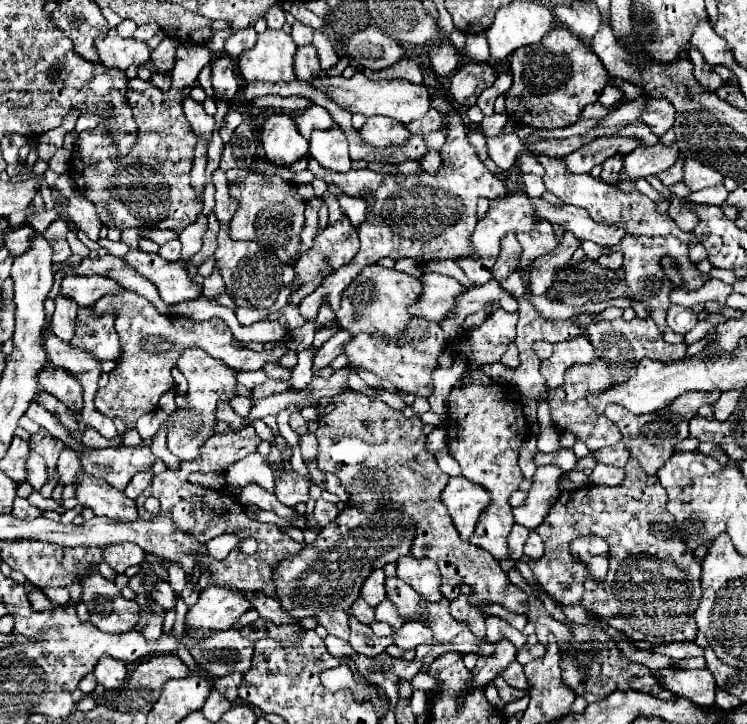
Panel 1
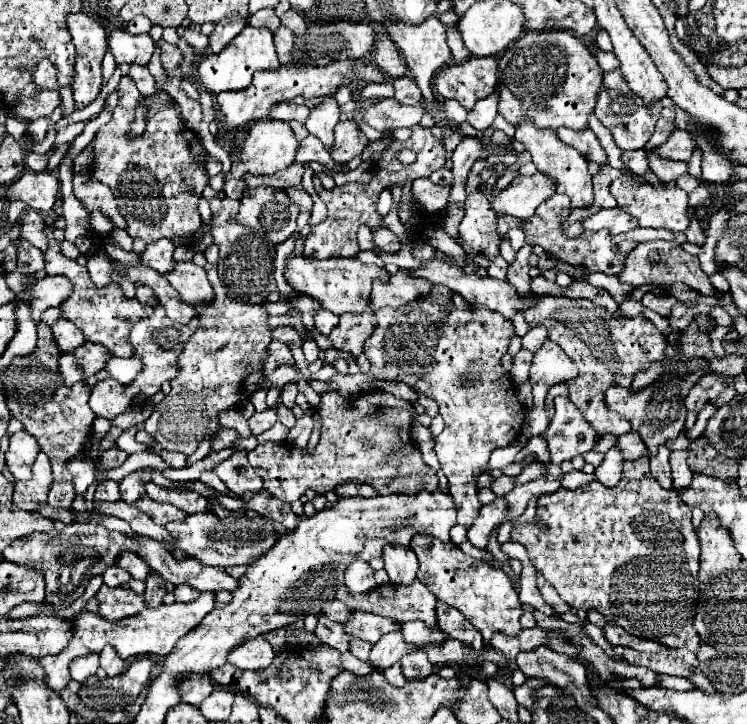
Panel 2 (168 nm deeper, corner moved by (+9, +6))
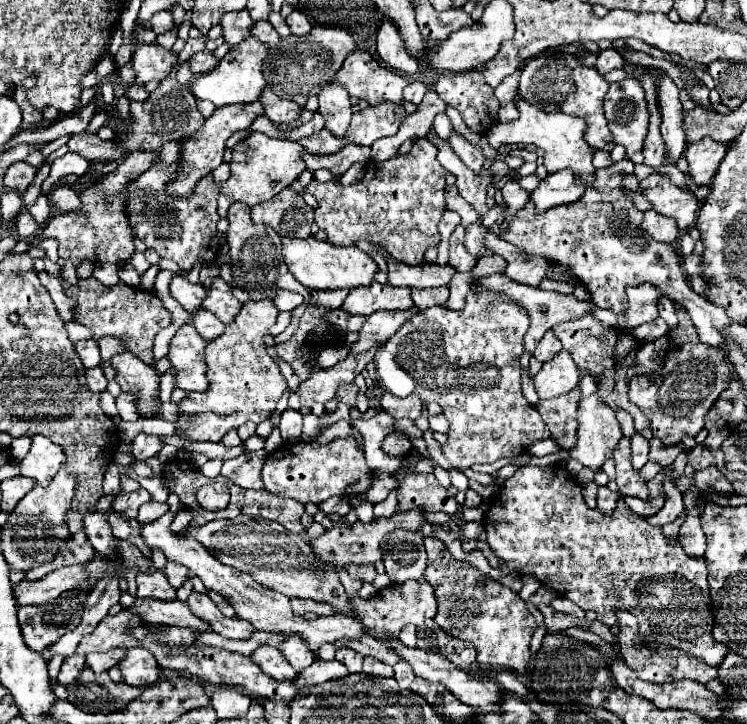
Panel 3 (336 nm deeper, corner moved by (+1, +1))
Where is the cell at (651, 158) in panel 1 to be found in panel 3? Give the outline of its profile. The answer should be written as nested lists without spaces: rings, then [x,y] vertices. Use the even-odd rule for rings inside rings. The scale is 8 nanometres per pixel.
[[[703,138],[701,142],[695,142],[685,150],[683,156],[689,162],[691,176],[693,176],[693,182],[697,186],[709,184],[713,180],[725,152],[727,152],[727,146],[717,144],[711,138]]]

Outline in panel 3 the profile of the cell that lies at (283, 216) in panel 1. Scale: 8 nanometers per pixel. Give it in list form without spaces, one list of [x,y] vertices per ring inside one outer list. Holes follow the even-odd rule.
[[[291,186],[283,188],[273,200],[251,208],[251,218],[271,226],[279,236],[309,238],[313,224],[313,208]]]

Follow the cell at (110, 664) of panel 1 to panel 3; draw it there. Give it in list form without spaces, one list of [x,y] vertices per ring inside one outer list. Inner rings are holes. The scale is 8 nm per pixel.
[[[129,648],[127,658],[119,662],[119,668],[123,672],[123,680],[139,688],[155,684],[155,680],[163,678],[163,672],[155,662],[155,656],[145,648]]]

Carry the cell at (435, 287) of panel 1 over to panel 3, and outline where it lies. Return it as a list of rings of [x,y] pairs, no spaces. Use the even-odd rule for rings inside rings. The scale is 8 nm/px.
[[[373,280],[369,288],[355,288],[353,292],[349,292],[341,310],[345,310],[347,314],[363,316],[369,316],[377,310],[409,310],[415,306],[409,290],[411,288],[395,288]]]

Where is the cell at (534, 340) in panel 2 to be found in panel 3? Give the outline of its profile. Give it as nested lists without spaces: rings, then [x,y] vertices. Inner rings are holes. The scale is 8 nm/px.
[[[549,330],[549,332],[543,336],[543,340],[537,344],[537,348],[535,348],[535,358],[541,360],[541,362],[547,362],[547,360],[551,360],[555,354],[559,354],[561,350],[563,350],[563,346],[561,346],[559,340],[555,338],[553,330]]]

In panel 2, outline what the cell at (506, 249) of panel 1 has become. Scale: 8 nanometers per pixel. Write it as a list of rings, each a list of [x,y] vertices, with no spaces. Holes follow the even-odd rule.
[[[481,191],[467,196],[465,215],[459,226],[459,243],[467,253],[485,253],[489,259],[499,255],[501,237],[497,233],[497,215],[493,211],[491,200]]]

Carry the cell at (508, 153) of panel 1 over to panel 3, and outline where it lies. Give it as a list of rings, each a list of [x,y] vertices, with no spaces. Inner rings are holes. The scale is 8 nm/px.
[[[457,226],[453,236],[451,236],[451,242],[449,242],[451,246],[449,246],[449,262],[447,262],[457,272],[469,272],[477,264],[477,258],[473,258],[467,252],[463,238],[465,238],[465,226]]]

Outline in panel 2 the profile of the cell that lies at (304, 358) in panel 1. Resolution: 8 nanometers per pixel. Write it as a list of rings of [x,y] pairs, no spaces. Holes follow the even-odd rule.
[[[279,397],[279,401],[277,401],[273,407],[265,409],[263,413],[255,413],[255,415],[249,419],[249,427],[251,427],[251,433],[253,433],[253,435],[259,435],[259,433],[263,433],[265,429],[273,427],[273,423],[277,421],[275,411],[277,411],[279,405],[281,405],[281,397]]]

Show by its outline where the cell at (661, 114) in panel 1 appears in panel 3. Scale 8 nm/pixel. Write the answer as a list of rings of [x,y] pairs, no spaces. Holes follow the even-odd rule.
[[[625,78],[609,86],[609,92],[605,94],[605,118],[615,144],[623,144],[629,158],[643,150],[649,112],[643,88],[635,78]]]

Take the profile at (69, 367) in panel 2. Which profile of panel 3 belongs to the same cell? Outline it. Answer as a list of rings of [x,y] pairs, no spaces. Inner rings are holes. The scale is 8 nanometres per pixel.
[[[101,366],[87,370],[87,386],[91,388],[91,392],[103,392],[107,388],[107,382],[109,380],[105,378]]]

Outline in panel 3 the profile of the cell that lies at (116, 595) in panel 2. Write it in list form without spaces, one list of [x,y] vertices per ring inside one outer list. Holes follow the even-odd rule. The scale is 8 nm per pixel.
[[[137,598],[135,606],[131,608],[133,614],[139,614],[149,624],[169,624],[169,626],[187,626],[197,632],[209,632],[211,626],[203,622],[199,616],[195,616],[185,602],[173,600],[143,600]]]

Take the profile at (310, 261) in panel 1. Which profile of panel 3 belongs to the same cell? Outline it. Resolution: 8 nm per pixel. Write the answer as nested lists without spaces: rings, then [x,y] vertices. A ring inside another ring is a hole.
[[[427,137],[420,138],[413,142],[409,154],[396,154],[387,162],[369,162],[363,180],[357,184],[343,186],[339,182],[321,184],[311,180],[307,190],[317,200],[313,208],[317,226],[327,232],[327,240],[333,244],[353,246],[363,238],[381,244],[395,260],[407,266],[419,266],[423,252],[441,242],[437,224],[445,212],[448,171],[439,164],[437,152]]]

